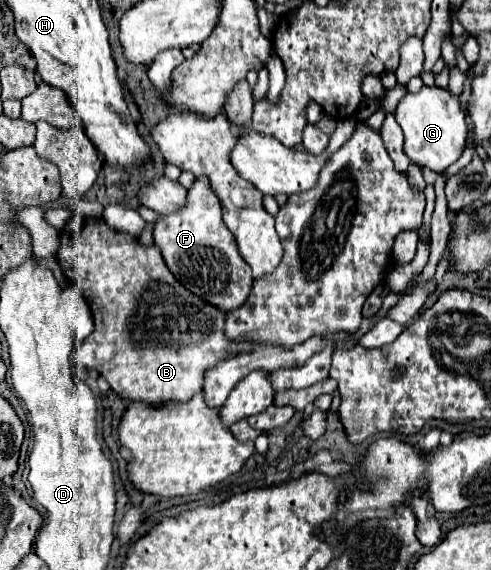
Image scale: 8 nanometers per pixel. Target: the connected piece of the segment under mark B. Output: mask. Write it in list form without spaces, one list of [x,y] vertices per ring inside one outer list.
[[[72,216],[60,232],[57,259],[69,281],[77,283],[82,279],[80,290],[94,318],[94,332],[86,338],[84,346],[72,354],[78,368],[98,372],[120,398],[146,406],[160,406],[166,402],[184,404],[190,396],[200,392],[202,372],[222,362],[226,346],[230,346],[230,340],[226,342],[226,334],[222,334],[224,312],[218,312],[218,308],[186,292],[166,268],[156,246],[142,246],[136,236],[110,228],[102,218]]]

